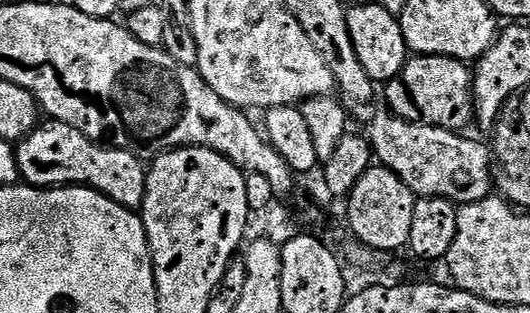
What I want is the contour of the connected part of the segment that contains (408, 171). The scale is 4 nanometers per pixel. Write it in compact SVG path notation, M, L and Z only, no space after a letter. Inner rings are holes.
M378 111L375 112L374 116L370 118L368 122L368 128L370 128L370 133L368 132L368 140L370 142L370 147L375 158L378 157L385 168L390 169L396 174L400 180L402 180L405 185L410 188L410 192L417 195L418 197L443 197L445 201L453 201L459 206L464 206L468 204L476 204L477 201L483 200L484 198L491 196L492 189L490 189L490 161L492 165L492 153L489 148L486 149L478 141L469 141L468 138L462 137L466 135L459 135L457 132L451 131L449 129L437 129L434 125L413 125L410 121L403 121L401 117L394 116L393 113L389 111Z

